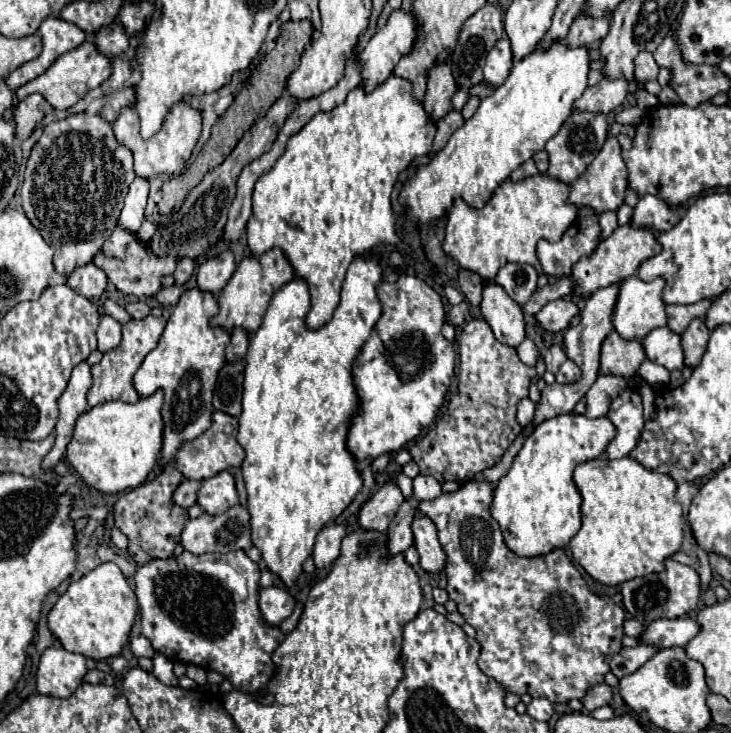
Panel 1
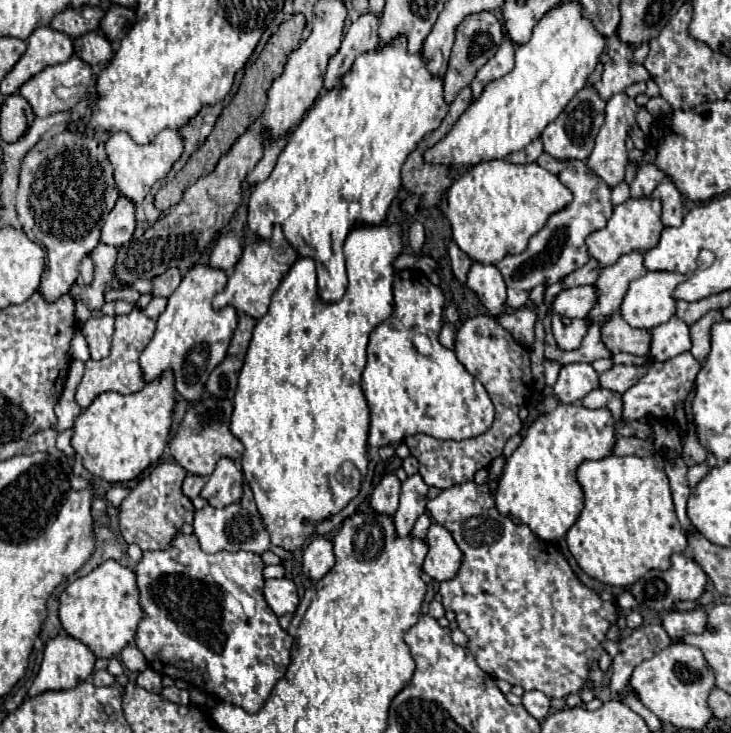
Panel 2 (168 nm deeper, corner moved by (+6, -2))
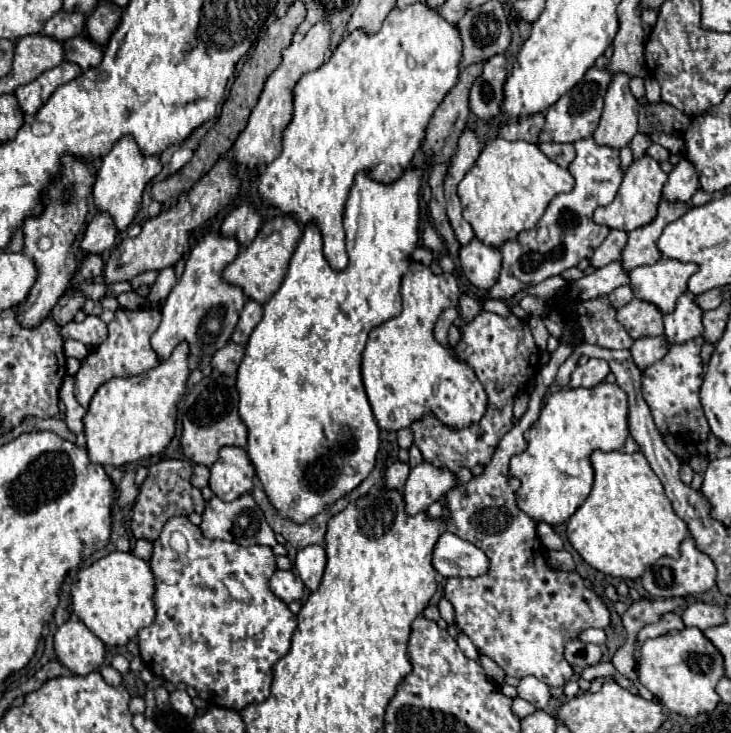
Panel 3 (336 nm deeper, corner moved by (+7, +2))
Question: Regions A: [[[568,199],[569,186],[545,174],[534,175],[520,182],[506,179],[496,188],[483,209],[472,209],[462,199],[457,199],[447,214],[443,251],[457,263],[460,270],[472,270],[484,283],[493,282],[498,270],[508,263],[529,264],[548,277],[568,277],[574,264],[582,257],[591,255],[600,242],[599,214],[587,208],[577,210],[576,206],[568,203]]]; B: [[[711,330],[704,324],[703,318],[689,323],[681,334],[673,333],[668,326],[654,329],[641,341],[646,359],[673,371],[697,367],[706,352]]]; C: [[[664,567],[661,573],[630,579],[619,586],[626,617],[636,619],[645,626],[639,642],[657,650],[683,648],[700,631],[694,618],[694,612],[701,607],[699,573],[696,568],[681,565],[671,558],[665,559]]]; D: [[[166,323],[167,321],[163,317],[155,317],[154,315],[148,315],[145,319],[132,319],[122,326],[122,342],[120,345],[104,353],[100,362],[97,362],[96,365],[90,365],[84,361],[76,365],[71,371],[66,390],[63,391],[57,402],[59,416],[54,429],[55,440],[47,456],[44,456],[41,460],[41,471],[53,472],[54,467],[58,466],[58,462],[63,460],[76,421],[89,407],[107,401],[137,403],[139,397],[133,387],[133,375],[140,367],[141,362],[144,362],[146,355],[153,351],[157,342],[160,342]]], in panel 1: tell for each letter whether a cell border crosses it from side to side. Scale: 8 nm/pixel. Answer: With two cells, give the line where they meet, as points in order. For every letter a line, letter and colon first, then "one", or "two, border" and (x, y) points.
A: two, border (579, 210), (578, 217), (558, 240), (552, 242), (543, 238), (536, 245), (542, 271)
B: two, border (681, 334), (680, 343), (684, 369)
C: two, border (693, 615), (689, 614), (677, 618), (657, 618), (645, 626)
D: two, border (91, 365), (91, 385), (86, 395), (86, 403), (89, 406)

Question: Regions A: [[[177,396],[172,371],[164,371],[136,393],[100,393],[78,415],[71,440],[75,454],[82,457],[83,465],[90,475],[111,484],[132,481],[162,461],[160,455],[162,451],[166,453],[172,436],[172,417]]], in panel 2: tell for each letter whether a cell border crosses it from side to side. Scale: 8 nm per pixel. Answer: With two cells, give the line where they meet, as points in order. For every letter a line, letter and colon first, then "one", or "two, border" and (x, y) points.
A: one

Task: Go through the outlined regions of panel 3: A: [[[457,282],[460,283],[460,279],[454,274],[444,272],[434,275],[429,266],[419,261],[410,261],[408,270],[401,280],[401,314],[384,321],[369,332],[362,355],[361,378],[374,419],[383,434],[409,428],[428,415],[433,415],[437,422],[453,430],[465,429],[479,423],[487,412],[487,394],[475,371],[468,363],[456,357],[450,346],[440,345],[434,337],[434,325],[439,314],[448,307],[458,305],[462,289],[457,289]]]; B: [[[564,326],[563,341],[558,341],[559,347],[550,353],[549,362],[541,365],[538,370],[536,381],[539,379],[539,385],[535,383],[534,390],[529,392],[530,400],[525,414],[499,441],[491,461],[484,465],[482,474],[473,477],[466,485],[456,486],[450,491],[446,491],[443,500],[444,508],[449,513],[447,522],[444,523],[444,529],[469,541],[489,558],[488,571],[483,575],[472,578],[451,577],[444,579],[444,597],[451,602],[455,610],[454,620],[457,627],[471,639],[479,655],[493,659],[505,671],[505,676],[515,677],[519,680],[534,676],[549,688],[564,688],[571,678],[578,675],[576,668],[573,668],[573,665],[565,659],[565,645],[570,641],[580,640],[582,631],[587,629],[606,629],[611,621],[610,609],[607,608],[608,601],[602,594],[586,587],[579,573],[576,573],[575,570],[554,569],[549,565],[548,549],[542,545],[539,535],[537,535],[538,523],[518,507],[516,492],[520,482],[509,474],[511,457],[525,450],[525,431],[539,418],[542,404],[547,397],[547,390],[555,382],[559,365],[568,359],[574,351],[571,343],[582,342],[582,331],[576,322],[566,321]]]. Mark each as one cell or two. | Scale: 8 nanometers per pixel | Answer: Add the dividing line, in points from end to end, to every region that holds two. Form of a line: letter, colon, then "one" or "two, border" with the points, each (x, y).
A: one
B: one

